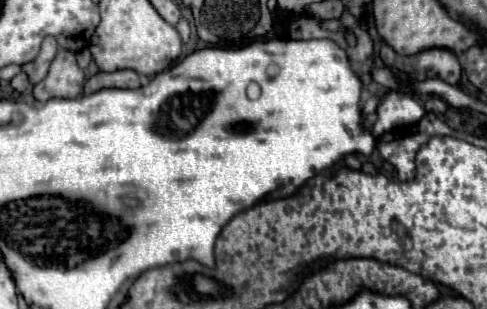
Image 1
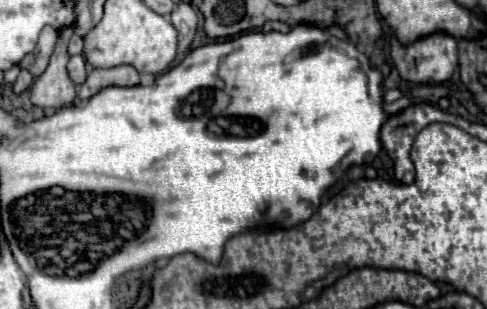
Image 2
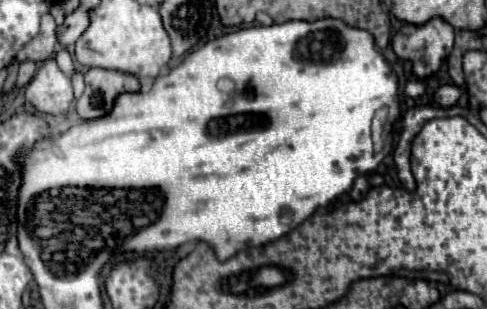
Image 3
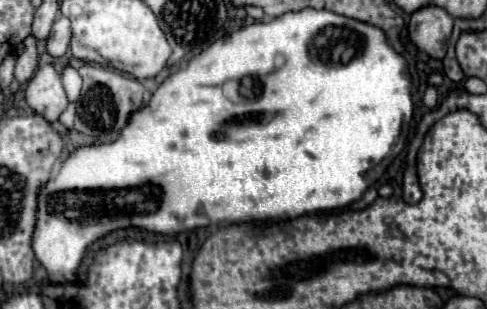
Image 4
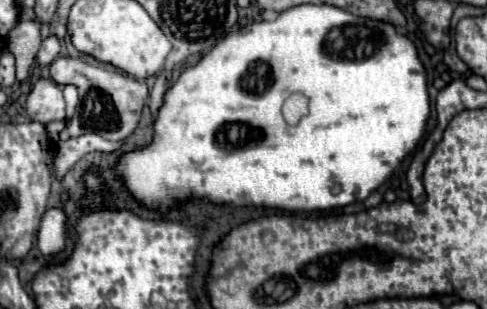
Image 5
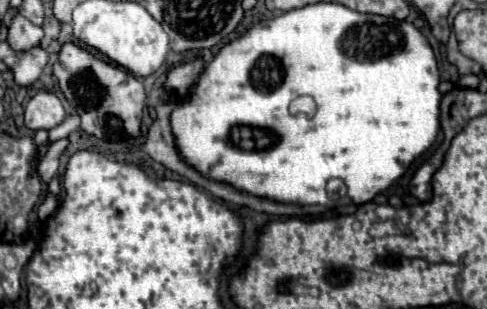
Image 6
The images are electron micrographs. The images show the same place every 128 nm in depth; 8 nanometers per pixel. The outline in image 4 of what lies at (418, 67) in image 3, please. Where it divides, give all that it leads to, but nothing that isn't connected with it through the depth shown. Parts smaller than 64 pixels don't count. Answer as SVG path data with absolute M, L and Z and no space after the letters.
M424 6L410 18L408 32L412 42L432 58L444 58L452 34L454 18L440 6Z

